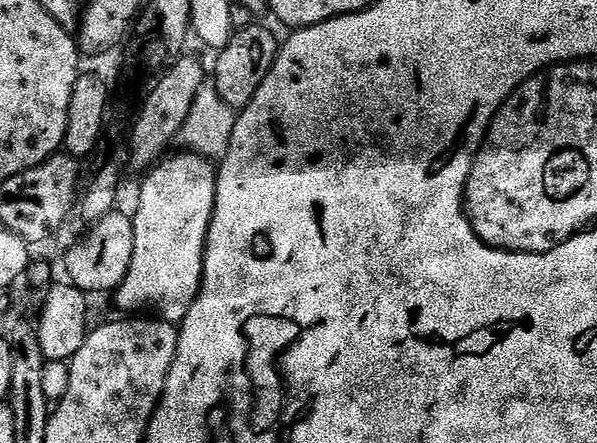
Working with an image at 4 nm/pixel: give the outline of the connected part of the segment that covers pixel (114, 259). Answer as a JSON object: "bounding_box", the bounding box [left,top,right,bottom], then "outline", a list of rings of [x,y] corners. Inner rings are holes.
{"bounding_box":[65,210,135,294],"outline":[[[121,210],[107,213],[88,229],[89,233],[65,256],[65,268],[69,271],[68,283],[86,294],[109,292],[121,287],[127,278],[131,258],[135,250],[135,230],[132,219]]]}

